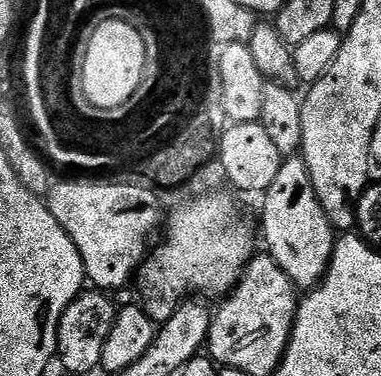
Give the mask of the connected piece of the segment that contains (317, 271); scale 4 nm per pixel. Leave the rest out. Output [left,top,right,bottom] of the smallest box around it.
[261,157,337,289]

